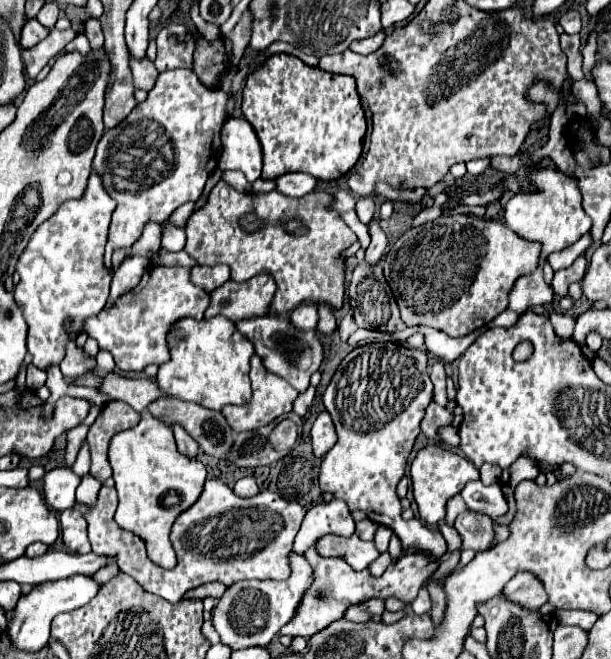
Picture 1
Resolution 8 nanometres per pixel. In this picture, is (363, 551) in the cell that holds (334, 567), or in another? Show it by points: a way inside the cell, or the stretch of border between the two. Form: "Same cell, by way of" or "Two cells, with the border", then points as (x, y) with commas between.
Two cells, with the border (315, 545), (317, 554), (320, 554), (323, 558), (342, 558), (345, 559), (345, 562), (349, 563), (353, 570), (363, 571), (367, 569)

